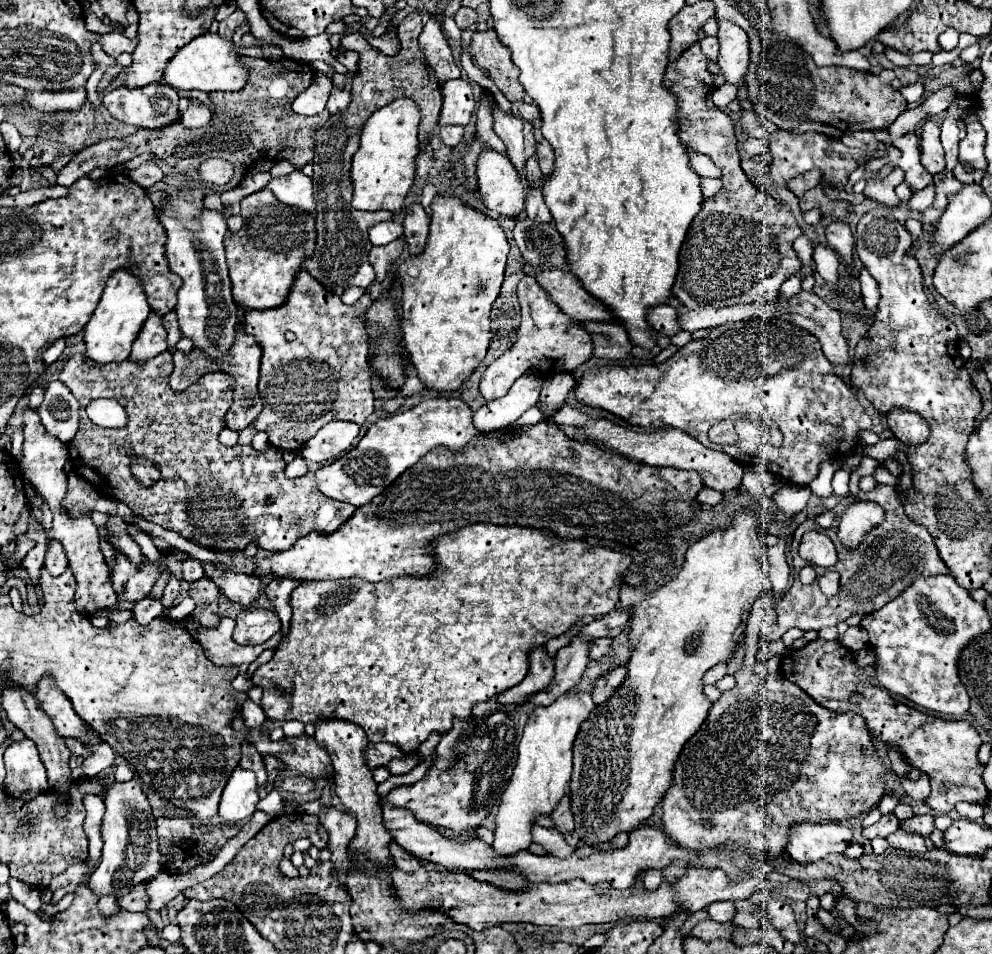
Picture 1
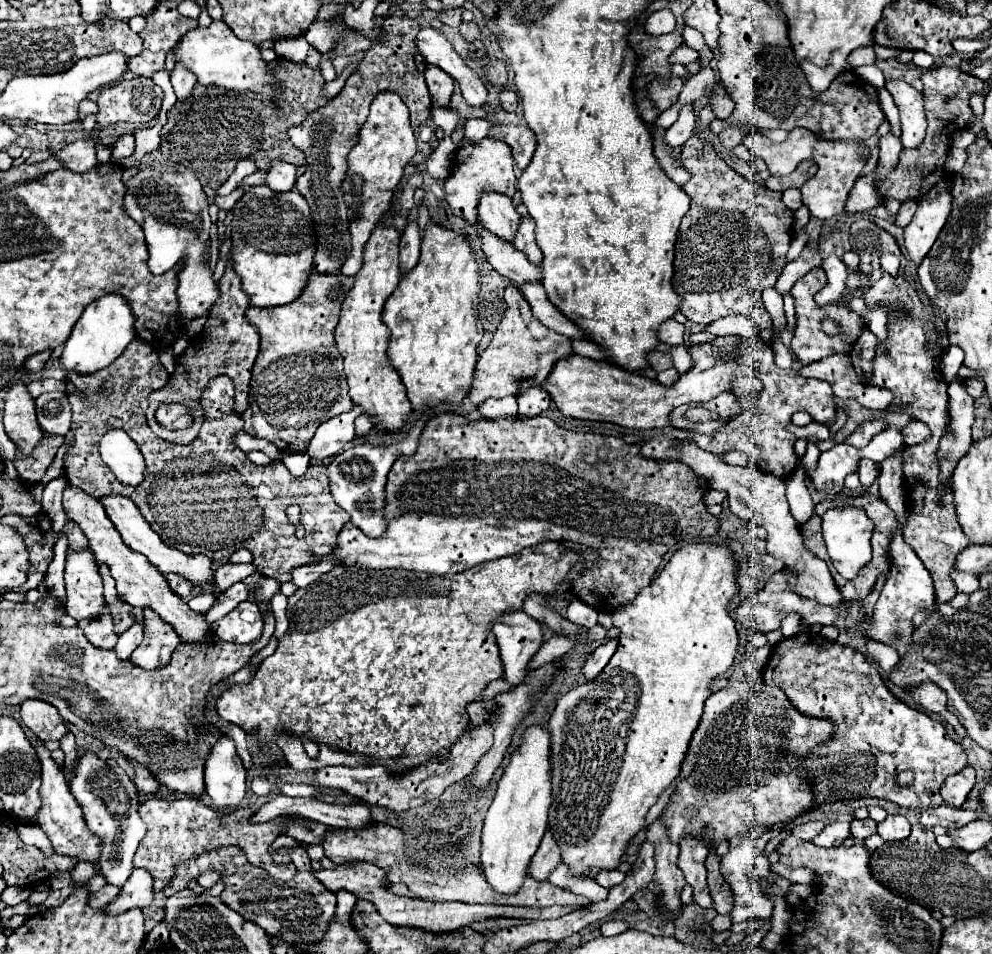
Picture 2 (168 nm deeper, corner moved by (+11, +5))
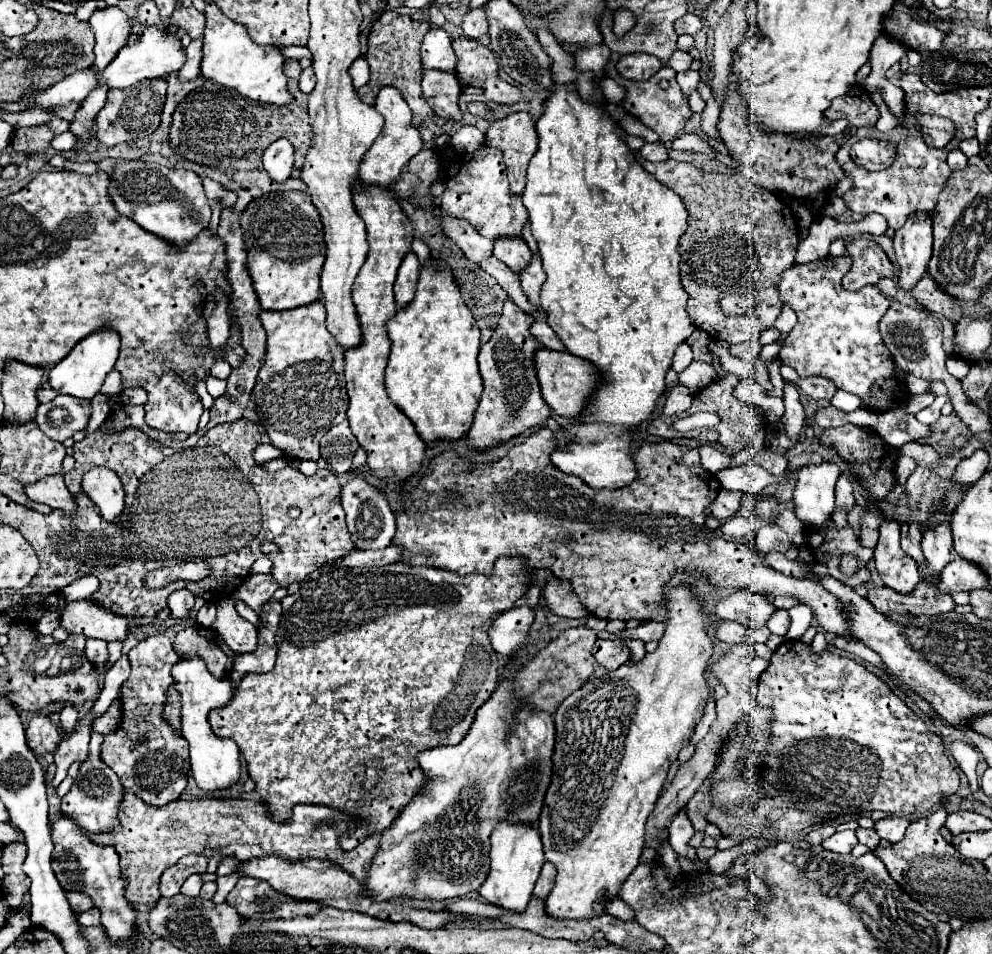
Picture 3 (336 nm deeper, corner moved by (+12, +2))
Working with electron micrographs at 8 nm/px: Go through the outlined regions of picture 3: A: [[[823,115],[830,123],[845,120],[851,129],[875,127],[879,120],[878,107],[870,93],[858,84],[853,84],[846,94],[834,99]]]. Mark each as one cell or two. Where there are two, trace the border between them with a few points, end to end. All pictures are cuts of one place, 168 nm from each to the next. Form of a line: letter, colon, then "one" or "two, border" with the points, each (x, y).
A: one

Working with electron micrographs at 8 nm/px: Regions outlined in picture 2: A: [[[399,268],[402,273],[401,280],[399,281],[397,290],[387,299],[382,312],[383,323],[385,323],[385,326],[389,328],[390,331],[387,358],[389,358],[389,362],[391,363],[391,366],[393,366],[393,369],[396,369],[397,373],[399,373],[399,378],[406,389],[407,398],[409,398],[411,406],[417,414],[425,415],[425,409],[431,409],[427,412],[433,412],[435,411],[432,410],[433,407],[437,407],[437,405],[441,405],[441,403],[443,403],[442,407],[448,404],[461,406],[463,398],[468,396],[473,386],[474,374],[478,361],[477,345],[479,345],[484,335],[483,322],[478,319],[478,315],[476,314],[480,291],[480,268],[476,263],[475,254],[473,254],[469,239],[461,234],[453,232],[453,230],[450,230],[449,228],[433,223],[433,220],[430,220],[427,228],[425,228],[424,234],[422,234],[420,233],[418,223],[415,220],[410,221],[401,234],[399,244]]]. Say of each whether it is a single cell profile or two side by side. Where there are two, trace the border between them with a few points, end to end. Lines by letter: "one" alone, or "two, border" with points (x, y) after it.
A: two, border (422, 234), (418, 260), (407, 273), (402, 274)

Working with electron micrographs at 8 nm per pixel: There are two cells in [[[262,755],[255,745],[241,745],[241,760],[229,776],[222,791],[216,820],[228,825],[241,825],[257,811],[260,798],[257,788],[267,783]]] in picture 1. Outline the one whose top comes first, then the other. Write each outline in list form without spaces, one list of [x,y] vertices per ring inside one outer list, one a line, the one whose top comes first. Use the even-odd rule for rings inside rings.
[[[250,743],[241,745],[240,768],[251,770],[255,774],[257,787],[265,786],[267,783],[267,771],[262,757],[263,756],[257,752],[255,745],[251,745]]]
[[[235,767],[222,791],[216,820],[228,825],[241,825],[257,811],[260,798],[257,779],[251,770]]]

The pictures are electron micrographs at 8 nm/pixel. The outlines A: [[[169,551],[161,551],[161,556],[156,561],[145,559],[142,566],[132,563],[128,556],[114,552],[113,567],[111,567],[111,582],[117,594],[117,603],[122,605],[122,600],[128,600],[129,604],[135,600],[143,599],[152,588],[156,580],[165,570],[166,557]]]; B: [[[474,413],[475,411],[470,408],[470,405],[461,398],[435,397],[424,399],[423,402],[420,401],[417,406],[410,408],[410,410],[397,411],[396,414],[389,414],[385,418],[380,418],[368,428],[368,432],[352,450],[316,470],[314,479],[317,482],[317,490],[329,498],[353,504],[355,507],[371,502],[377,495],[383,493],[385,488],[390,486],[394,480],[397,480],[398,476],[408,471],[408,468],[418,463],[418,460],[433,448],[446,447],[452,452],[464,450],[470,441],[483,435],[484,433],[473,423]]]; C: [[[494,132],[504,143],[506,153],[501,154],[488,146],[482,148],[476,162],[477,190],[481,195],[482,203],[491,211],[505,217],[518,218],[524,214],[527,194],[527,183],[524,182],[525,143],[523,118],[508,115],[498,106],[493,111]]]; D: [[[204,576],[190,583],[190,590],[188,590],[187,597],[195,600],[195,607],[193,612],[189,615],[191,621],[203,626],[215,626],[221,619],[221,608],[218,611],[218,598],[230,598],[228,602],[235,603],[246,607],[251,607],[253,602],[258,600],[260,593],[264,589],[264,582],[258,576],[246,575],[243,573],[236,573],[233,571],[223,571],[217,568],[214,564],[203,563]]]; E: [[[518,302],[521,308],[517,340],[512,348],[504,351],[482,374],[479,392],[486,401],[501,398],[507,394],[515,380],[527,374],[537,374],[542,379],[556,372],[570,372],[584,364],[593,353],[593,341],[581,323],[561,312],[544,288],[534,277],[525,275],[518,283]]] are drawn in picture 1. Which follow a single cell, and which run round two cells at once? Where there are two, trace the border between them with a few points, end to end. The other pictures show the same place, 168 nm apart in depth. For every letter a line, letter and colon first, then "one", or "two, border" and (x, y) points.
A: one
B: one
C: two, border (505, 154), (514, 167), (523, 180)
D: two, border (204, 575), (215, 584), (222, 597)
E: one

